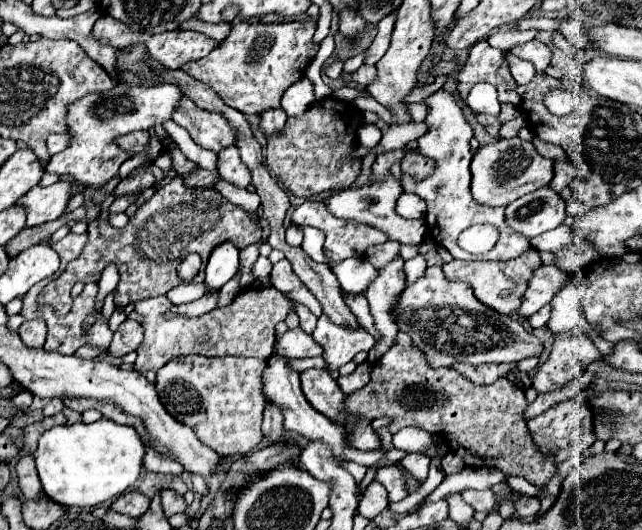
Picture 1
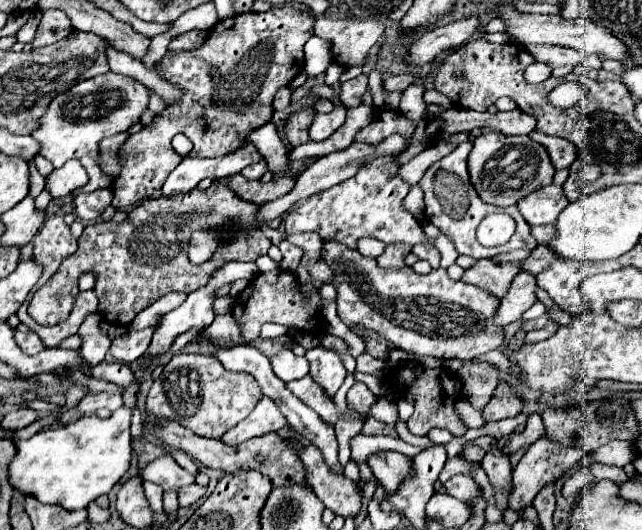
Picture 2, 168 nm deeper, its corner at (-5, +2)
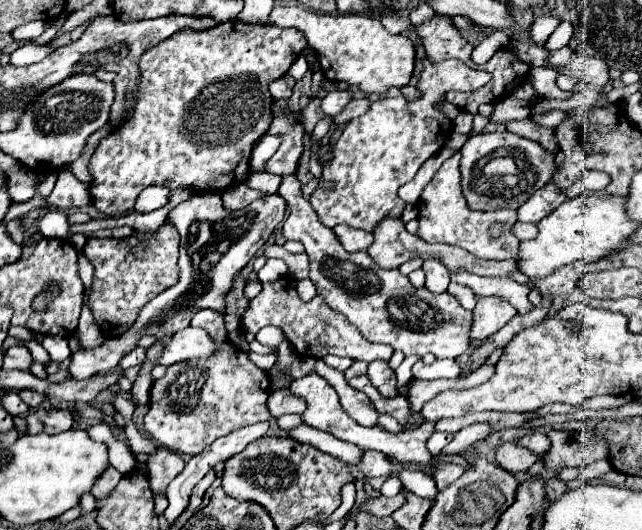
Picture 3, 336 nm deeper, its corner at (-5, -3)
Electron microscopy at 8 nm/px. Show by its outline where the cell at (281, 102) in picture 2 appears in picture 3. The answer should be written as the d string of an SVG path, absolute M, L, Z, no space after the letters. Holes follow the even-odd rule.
M285 74L279 80L273 80L269 84L269 92L273 94L275 100L285 100L285 98L291 96L293 86L295 86L295 78L291 78L291 74Z

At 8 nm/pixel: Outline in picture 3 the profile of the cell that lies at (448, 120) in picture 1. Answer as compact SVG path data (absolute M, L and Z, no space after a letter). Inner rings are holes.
M457 152L455 156L451 156L449 160L443 162L443 166L437 170L433 180L421 192L421 198L417 202L417 208L419 208L417 236L419 238L427 236L427 238L423 238L427 242L443 242L443 244L459 246L459 248L471 252L473 256L485 258L485 260L515 258L517 250L519 250L519 240L513 236L511 226L513 226L513 220L517 220L517 212L515 210L499 210L497 214L485 214L485 212L475 212L475 210L467 208L465 198L461 194L459 180L461 180L461 176L459 176L459 152ZM495 222L503 224L499 238L489 236L489 228Z

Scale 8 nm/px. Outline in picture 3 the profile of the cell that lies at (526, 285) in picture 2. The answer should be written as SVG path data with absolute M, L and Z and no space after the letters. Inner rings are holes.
M479 298L477 306L473 310L473 322L471 322L471 340L485 340L499 328L503 328L511 316L515 316L517 310L499 298Z

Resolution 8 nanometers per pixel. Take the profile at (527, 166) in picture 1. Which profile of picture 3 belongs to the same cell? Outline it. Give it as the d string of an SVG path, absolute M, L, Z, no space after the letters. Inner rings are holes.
M507 130L491 132L491 134L481 132L481 134L471 134L467 144L463 144L459 170L461 170L463 196L471 210L485 212L485 210L501 210L501 208L519 208L523 202L527 202L533 196L535 190L543 188L551 180L551 176L555 172L555 154L547 152L541 144L521 138L517 134L511 134Z

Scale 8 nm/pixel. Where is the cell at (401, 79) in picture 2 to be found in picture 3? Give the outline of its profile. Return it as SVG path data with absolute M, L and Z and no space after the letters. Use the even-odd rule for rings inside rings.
M371 98L351 100L351 104L341 112L341 116L333 118L333 124L335 124L335 126L341 126L341 124L345 124L345 122L349 122L349 120L353 120L353 118L365 114L365 110L369 110L369 106L371 106Z

